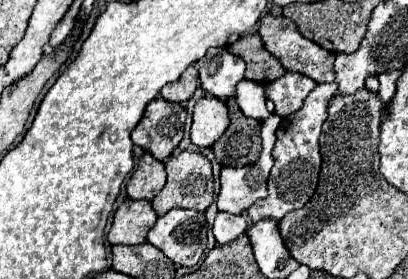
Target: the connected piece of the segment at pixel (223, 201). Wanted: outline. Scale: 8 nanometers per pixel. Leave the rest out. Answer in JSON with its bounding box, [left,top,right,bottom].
[217,114,281,214]

